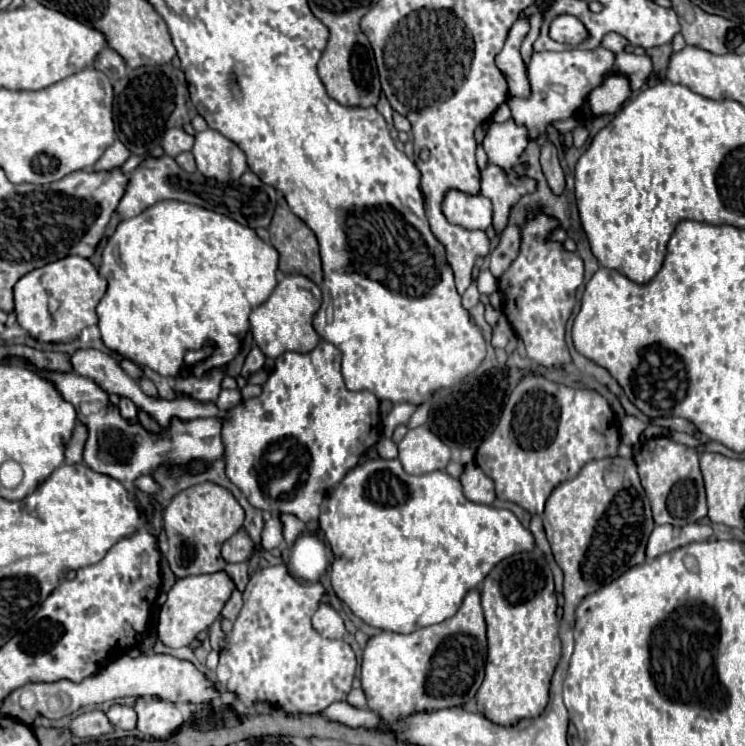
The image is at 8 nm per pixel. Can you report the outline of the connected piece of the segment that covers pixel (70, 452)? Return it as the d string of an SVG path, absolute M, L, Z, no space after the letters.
M77 423L77 427L73 429L73 437L71 437L71 441L67 445L67 451L65 451L65 463L83 463L85 437L87 437L85 425Z

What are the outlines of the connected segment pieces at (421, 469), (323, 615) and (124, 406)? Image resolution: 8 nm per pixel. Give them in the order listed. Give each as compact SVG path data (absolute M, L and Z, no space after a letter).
M427 425L409 429L399 443L399 461L403 469L413 475L443 471L449 459L449 447L437 435L433 435Z
M321 603L319 609L313 615L313 627L319 631L319 635L329 639L341 639L345 635L345 623L341 615L331 607Z
M121 399L121 403L119 403L119 413L121 413L121 417L123 417L125 421L129 421L129 425L137 423L137 407L133 405L133 401Z

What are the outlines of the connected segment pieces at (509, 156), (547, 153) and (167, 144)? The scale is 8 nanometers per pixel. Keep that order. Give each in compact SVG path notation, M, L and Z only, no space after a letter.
M509 117L505 123L489 125L483 139L483 149L491 165L497 165L501 169L511 169L519 161L527 143L529 135L525 125L517 125L513 117Z
M543 141L543 145L541 145L541 167L543 167L545 179L551 187L551 191L555 195L561 195L565 189L565 177L563 177L559 159L557 159L557 149L549 141Z
M169 129L161 141L161 149L169 157L177 157L183 151L191 151L193 137L187 135L183 129Z

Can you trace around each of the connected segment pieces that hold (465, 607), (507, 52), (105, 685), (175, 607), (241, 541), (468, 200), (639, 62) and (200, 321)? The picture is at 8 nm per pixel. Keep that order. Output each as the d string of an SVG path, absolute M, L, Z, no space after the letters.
M473 589L465 595L459 611L443 623L409 635L381 631L369 637L361 661L361 689L373 713L387 723L397 723L413 713L465 705L483 683L485 659L485 619L479 591Z
M527 19L515 21L515 25L509 31L509 37L507 37L503 49L495 57L495 63L501 69L501 73L505 75L507 85L509 85L509 93L513 97L525 97L525 95L529 95L527 69L525 69L525 63L523 63L521 53L519 53L521 41L527 35L527 31L529 31Z
M123 655L115 663L111 663L107 669L103 669L99 675L87 677L81 683L73 681L57 681L57 683L29 683L17 691L13 691L1 705L1 715L19 719L25 725L33 725L33 719L37 715L43 715L47 719L61 719L65 715L75 713L79 707L111 701L117 697L131 697L131 695L147 695L147 697L159 697L171 703L211 703L213 699L221 699L225 703L237 701L233 693L217 691L213 689L211 681L203 673L199 673L189 661L181 661L169 655L139 655L139 657L129 657Z
M211 573L211 575L195 575L195 577L181 577L167 593L167 601L159 611L157 619L157 639L167 647L179 649L187 647L197 633L207 629L221 613L225 601L229 599L231 591L235 589L233 581L225 573Z
M239 531L225 541L221 555L229 563L241 563L241 561L249 561L253 551L255 551L255 547L253 547L251 539L245 535L245 531Z
M451 189L449 193L445 193L441 209L449 223L465 227L469 231L485 231L491 225L491 201L481 195L469 195Z
M627 51L617 53L615 65L611 67L611 73L619 73L629 79L633 93L637 93L641 89L641 85L647 81L651 71L653 71L653 67L651 67L651 59L647 55L635 55L635 53L627 53Z
M159 201L159 203L151 205L149 209L145 209L141 215L121 221L119 227L115 229L115 233L109 237L105 249L103 249L99 275L103 275L109 285L107 285L107 291L105 291L103 299L101 299L101 303L97 305L97 317L99 317L97 327L101 331L101 339L103 339L103 343L105 343L107 349L111 349L115 353L121 353L123 357L127 357L127 359L131 359L131 361L135 361L139 365L147 365L147 367L151 367L153 371L157 371L159 375L165 375L165 377L175 377L177 373L183 373L181 365L183 365L185 353L187 351L201 349L203 343L211 339L211 341L217 343L217 351L207 361L197 363L191 373L193 375L203 375L211 367L223 367L223 365L227 365L239 353L241 339L249 331L249 315L251 315L251 309L255 305L267 301L269 295L275 289L275 285L277 285L277 277L275 277L277 259L279 259L279 253L273 249L273 245L263 243L251 227L245 227L245 225L233 221L227 215L221 215L221 213L215 213L215 211L209 211L209 209L203 209L199 205L183 203L183 201Z

